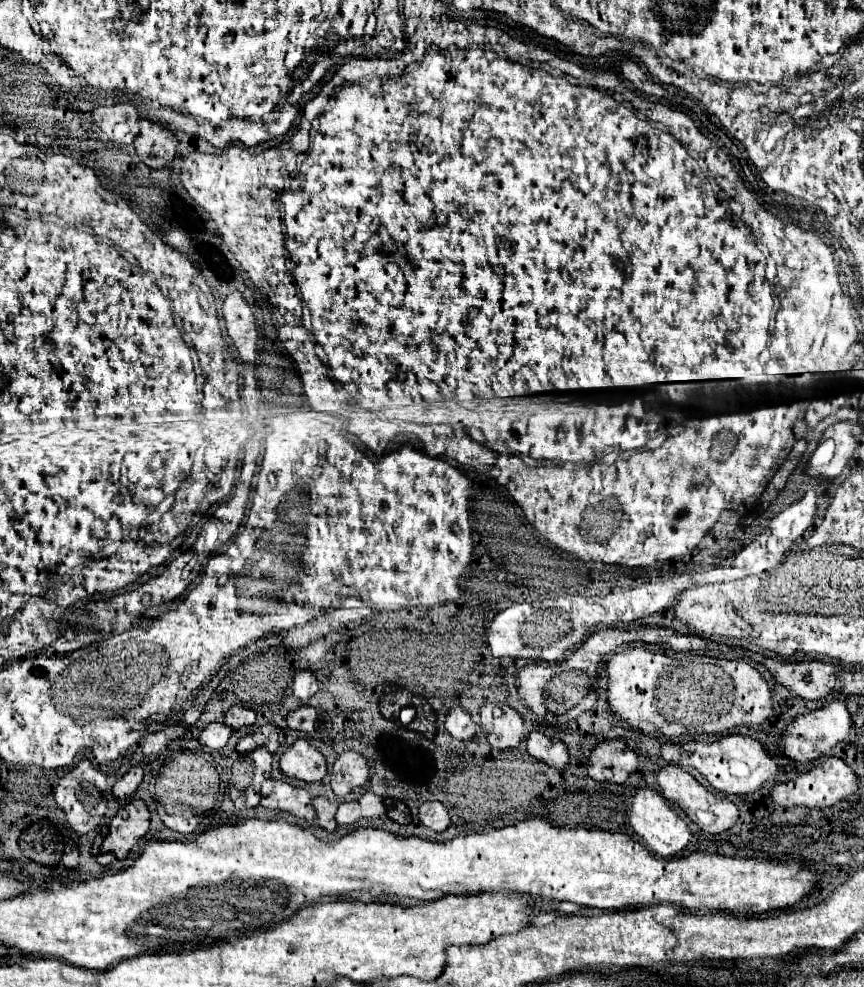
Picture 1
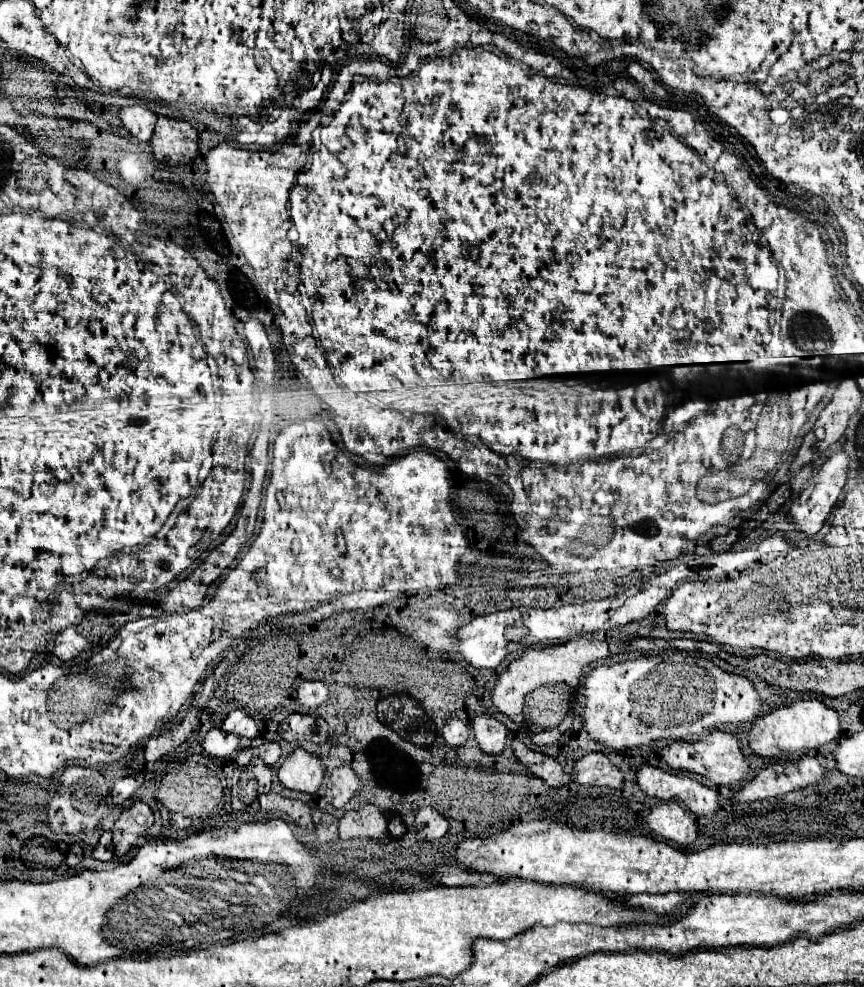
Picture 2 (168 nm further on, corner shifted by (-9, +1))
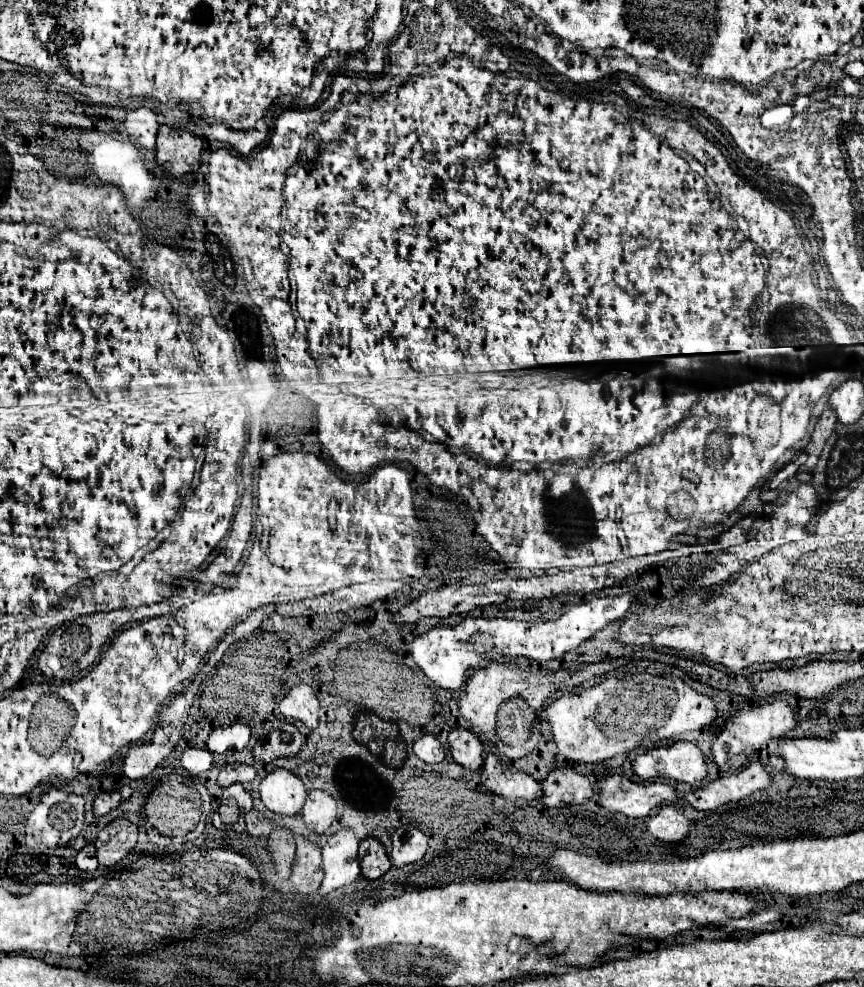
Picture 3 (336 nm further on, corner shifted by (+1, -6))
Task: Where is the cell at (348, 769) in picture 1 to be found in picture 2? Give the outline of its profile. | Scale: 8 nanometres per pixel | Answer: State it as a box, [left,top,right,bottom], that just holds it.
[325,765,361,809]

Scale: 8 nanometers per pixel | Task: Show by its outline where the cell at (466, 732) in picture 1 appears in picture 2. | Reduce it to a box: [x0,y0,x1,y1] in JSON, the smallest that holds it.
[441,719,469,747]

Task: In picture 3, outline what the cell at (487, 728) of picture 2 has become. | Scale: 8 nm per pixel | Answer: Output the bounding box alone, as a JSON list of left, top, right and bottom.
[449,728,483,770]

